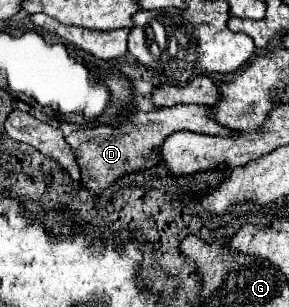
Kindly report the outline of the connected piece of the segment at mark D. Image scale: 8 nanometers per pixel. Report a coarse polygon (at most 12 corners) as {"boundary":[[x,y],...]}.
{"boundary":[[210,106],[136,112],[66,136],[82,188],[100,194],[156,166],[170,134],[228,136]]}

